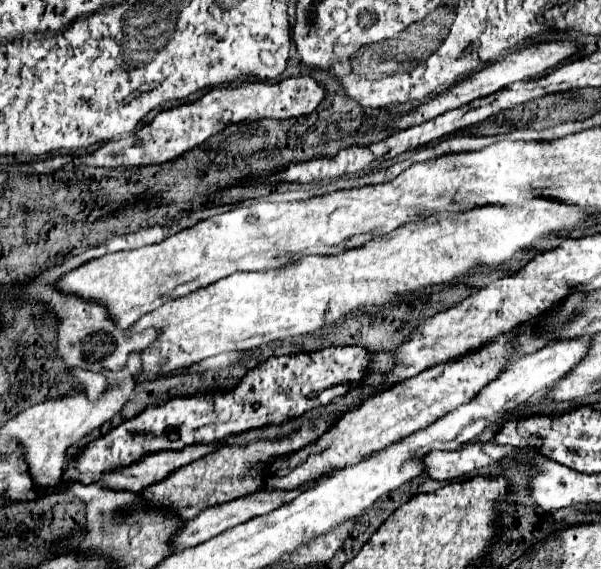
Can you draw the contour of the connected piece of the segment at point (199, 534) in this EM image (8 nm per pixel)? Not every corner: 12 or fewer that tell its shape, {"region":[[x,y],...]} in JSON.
{"region":[[309,486],[291,492],[257,490],[203,510],[181,526],[173,550],[269,514]]}

